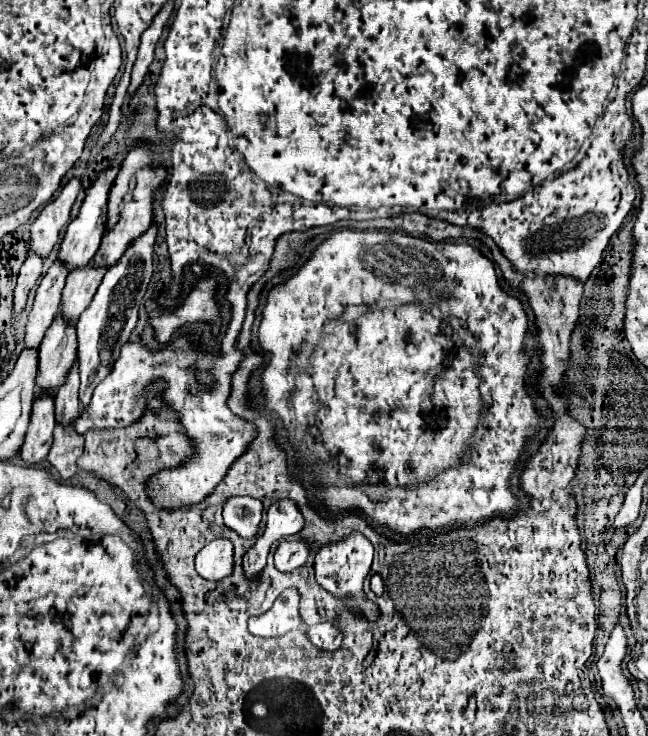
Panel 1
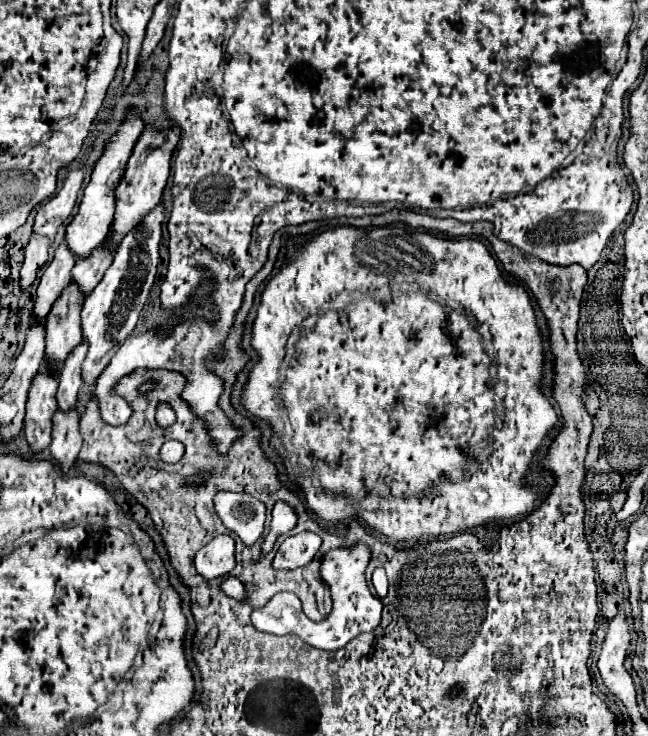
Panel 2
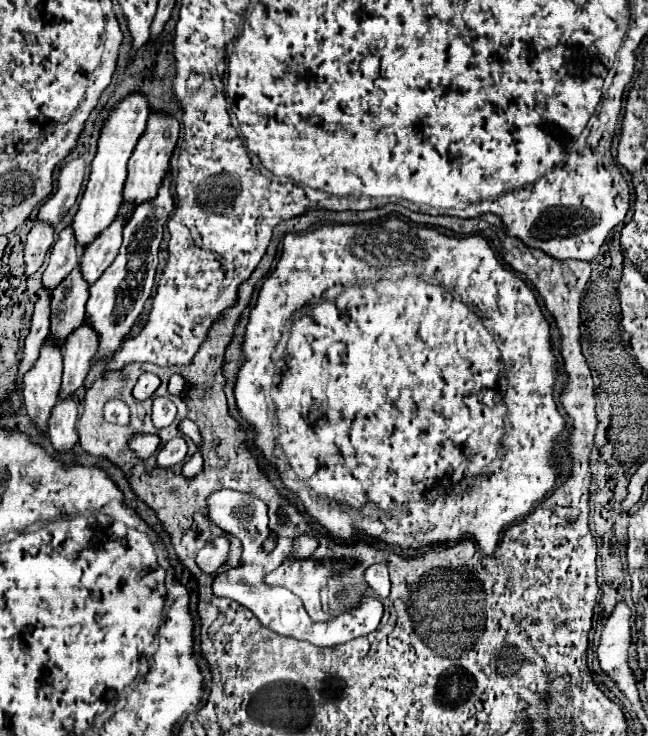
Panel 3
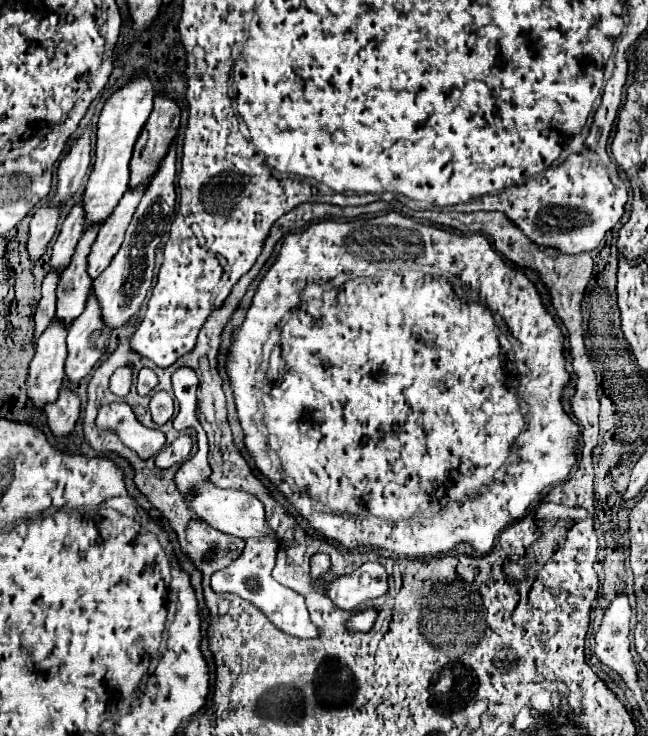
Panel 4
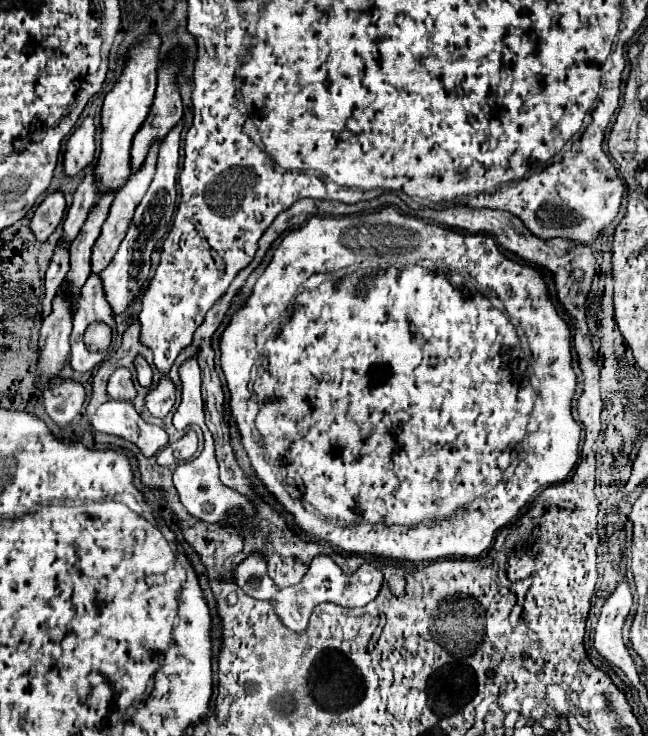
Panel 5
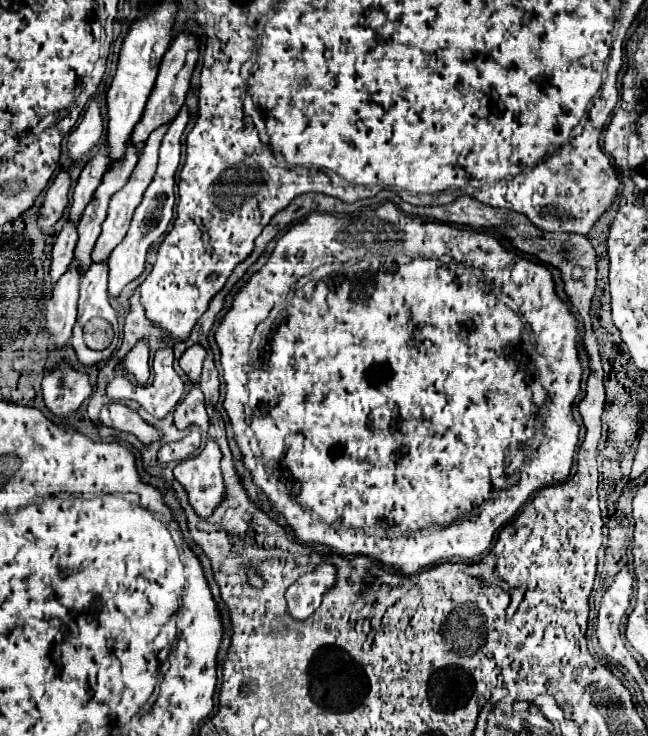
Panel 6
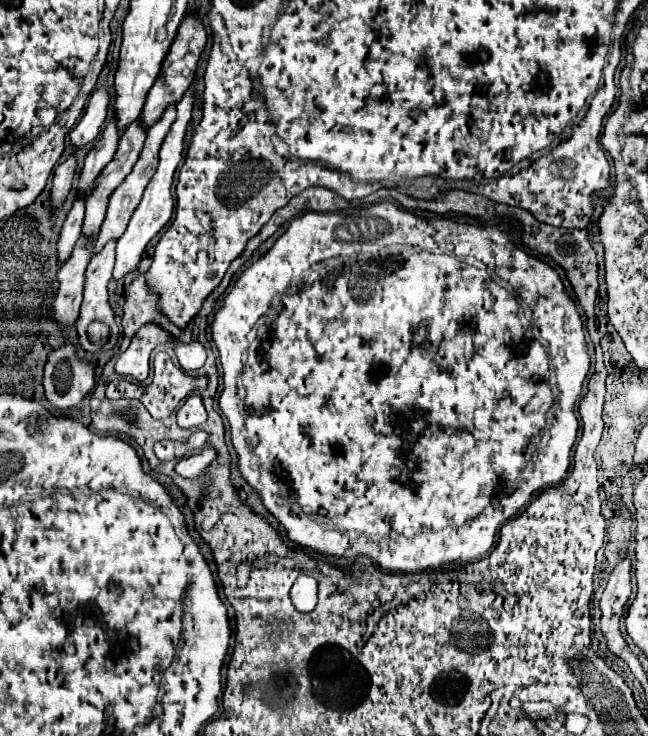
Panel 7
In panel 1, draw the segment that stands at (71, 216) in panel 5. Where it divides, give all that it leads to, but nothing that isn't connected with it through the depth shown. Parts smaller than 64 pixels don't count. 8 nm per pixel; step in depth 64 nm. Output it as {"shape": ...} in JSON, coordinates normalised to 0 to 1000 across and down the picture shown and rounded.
{"shape":[[[90,353],[77,361],[74,372],[62,380],[49,424],[43,427],[40,454],[37,454],[37,470],[40,473],[59,473],[71,448],[77,446],[83,427],[93,418],[93,391],[99,389],[105,370],[93,364]]]}

